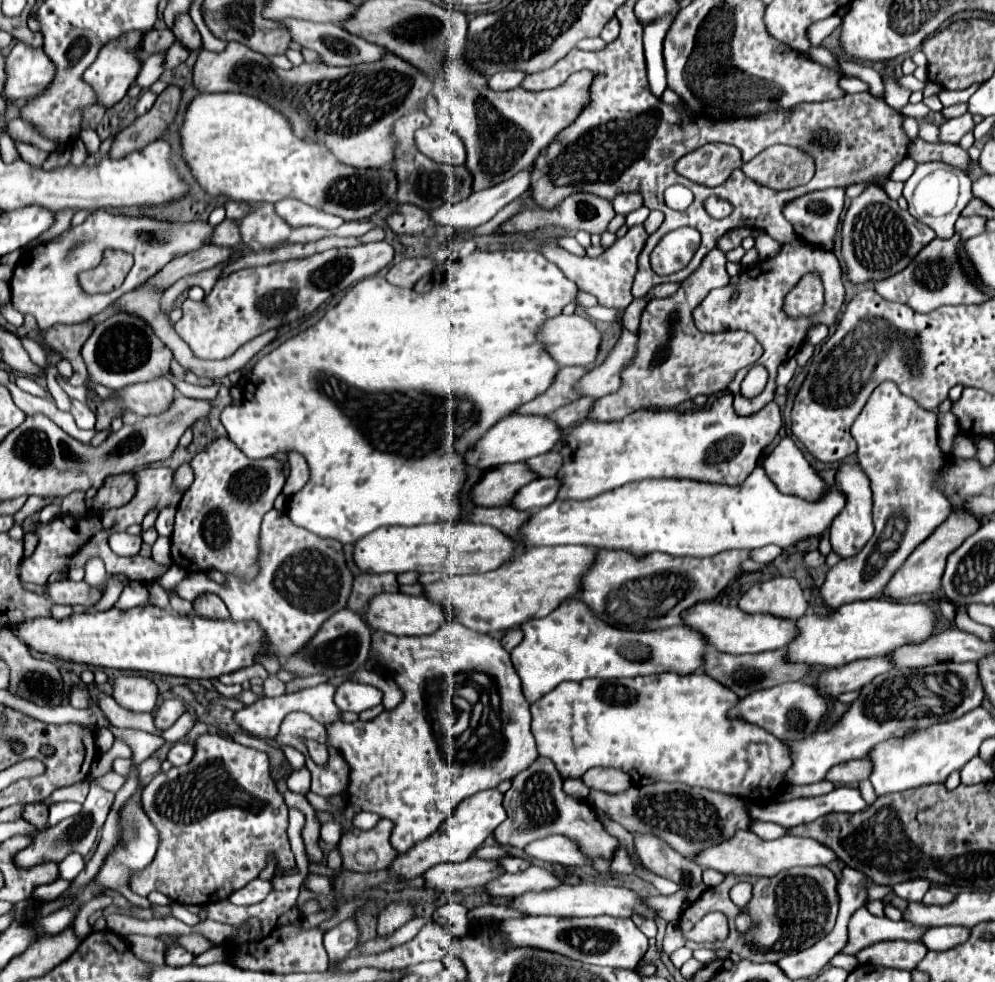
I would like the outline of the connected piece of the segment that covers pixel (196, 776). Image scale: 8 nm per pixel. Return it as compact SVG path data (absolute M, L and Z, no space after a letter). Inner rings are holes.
M218 734L198 736L194 742L194 760L182 768L170 768L168 772L154 776L142 790L142 808L146 808L146 814L158 828L160 842L150 866L142 872L134 872L134 880L130 880L130 890L140 896L158 890L178 904L202 906L228 898L234 890L242 888L246 878L258 878L270 854L276 856L278 870L296 870L286 836L288 806L270 778L268 756L264 752L226 740Z

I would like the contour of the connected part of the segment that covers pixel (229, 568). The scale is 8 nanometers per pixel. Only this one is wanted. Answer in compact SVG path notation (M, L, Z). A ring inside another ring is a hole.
M216 438L202 452L198 452L190 464L194 468L196 480L184 492L178 504L174 532L170 536L172 564L180 566L186 572L220 570L222 574L234 574L244 582L254 580L254 576L258 576L258 556L260 556L258 536L262 516L268 510L272 510L274 500L282 492L282 486L286 482L282 474L282 462L278 462L276 458L252 460L240 448L236 448L236 444L230 438Z

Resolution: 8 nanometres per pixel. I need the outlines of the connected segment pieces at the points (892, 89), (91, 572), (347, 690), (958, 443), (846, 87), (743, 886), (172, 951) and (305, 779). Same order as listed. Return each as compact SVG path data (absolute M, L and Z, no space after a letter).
M884 78L884 86L886 86L886 104L896 112L900 112L908 104L910 90L896 86L894 78Z
M92 558L92 560L86 564L86 576L84 576L84 582L88 582L92 588L96 588L96 590L100 590L100 592L106 590L108 574L106 574L106 570L104 570L102 560Z
M346 680L336 688L334 702L342 710L350 710L350 712L360 714L372 706L378 706L382 702L382 692L376 690L374 686L356 684L356 682Z
M956 434L952 454L960 456L960 458L974 458L976 456L976 446L974 446L974 442L970 438L966 438L962 434Z
M840 78L838 80L838 86L844 90L844 92L852 92L852 90L868 90L868 86L858 80L858 78Z
M740 882L732 888L732 892L738 892L738 906L746 906L750 902L750 884Z
M168 940L168 952L166 952L166 964L170 966L186 966L194 960L190 952L186 952L182 946L176 946L172 940Z
M302 768L298 772L292 772L286 784L288 784L290 790L300 792L300 794L306 794L310 790L310 772L306 768Z

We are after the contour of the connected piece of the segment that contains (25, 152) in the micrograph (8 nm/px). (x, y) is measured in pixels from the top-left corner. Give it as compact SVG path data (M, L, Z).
M20 142L20 144L16 144L16 148L18 148L18 152L22 154L22 158L26 160L26 162L30 162L32 166L42 166L42 162L46 160L46 152L42 152L42 150L38 150L38 148L32 148L30 144L24 144L24 142Z

